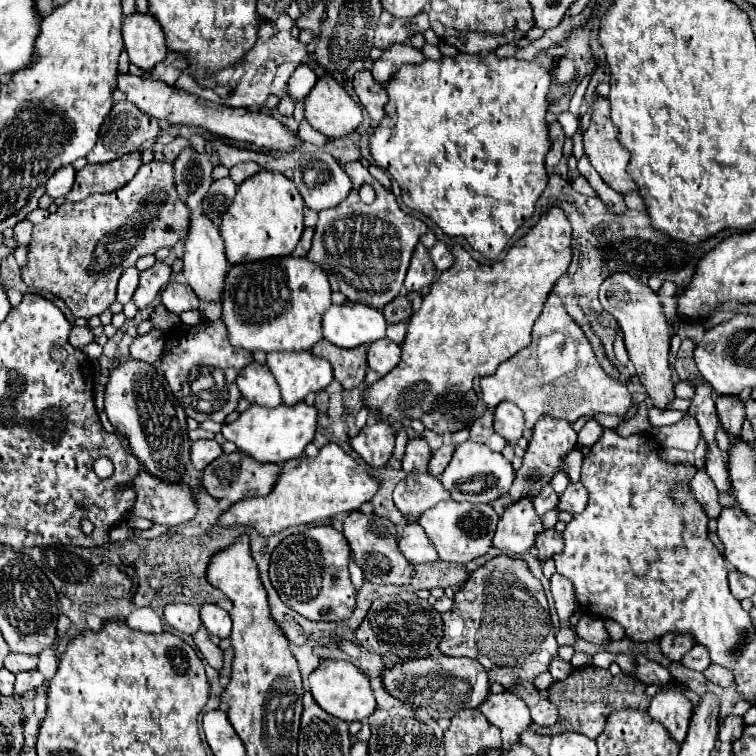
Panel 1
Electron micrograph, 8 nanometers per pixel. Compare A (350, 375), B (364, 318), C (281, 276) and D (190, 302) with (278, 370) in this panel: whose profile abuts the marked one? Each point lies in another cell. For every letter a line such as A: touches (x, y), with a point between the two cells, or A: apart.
A: touches (325, 359)
B: apart
C: touches (289, 350)
D: apart

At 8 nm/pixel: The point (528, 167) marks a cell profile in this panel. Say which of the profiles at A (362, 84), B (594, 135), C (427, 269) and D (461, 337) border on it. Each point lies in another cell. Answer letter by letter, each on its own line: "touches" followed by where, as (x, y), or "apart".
A: touches (384, 105)
B: apart
C: apart
D: touches (499, 258)

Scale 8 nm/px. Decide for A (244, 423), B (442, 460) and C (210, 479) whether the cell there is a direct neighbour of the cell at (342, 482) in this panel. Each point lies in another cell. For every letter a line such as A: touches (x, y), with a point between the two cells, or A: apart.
A: touches (292, 459)
B: apart
C: touches (264, 495)

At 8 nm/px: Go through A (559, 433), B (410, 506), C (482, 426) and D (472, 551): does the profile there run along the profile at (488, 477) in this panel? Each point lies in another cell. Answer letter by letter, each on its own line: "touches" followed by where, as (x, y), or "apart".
A: touches (508, 491)
B: touches (444, 487)
C: touches (485, 445)
D: touches (469, 502)

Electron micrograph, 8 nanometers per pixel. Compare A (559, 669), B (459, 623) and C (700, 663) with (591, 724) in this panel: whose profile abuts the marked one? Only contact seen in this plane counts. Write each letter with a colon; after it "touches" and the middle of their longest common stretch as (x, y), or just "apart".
A: touches (566, 677)
B: touches (557, 718)
C: apart

